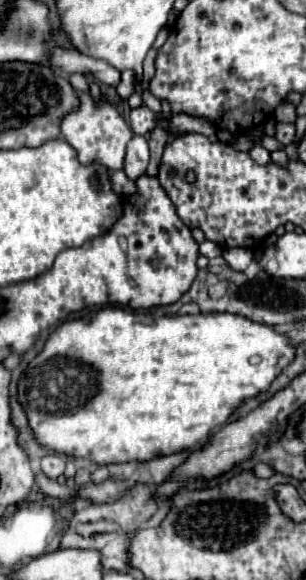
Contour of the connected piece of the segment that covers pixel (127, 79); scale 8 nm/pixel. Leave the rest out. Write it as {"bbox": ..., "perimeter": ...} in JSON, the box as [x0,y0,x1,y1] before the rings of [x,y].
{"bbox":[117,71,133,99],"perimeter":[[[123,71],[121,73],[121,83],[117,83],[117,93],[121,99],[127,99],[133,93],[133,71]]]}

